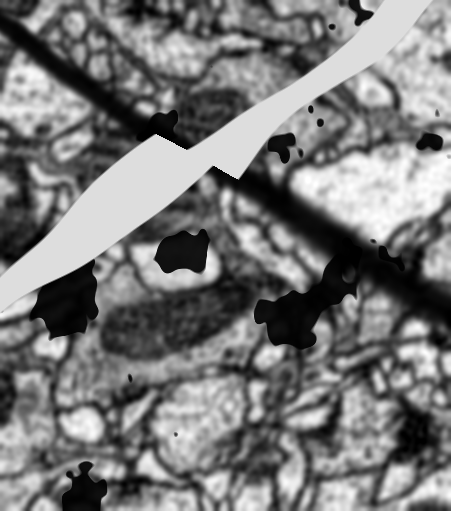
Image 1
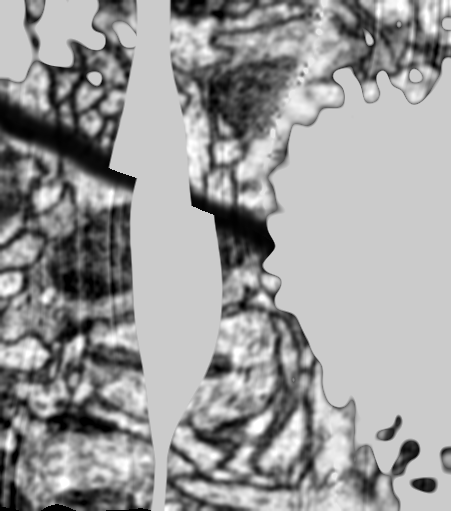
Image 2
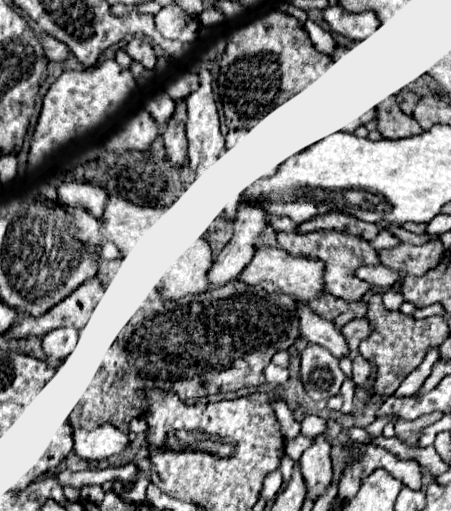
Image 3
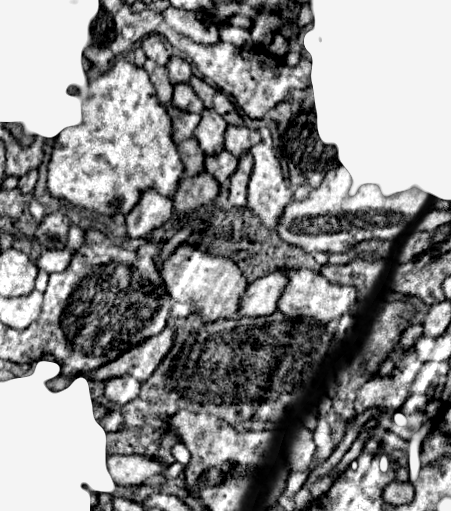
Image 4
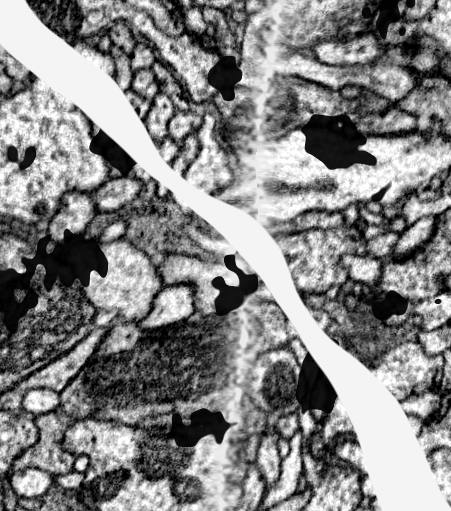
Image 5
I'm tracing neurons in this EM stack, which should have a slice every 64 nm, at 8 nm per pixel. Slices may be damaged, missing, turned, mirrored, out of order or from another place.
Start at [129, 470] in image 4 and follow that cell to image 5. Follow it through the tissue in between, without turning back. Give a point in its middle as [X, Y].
[33, 482]

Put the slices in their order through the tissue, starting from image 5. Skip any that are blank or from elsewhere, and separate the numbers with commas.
5, 4, 3, 2, 1

